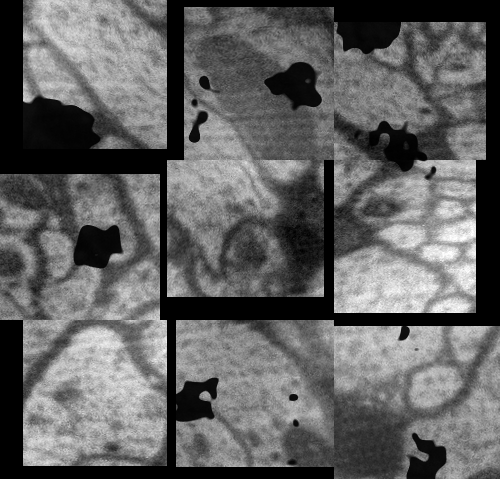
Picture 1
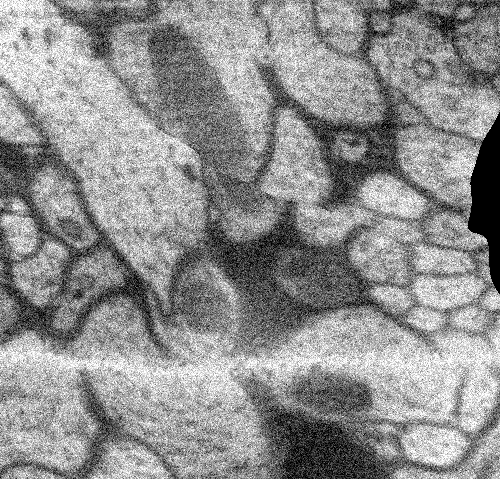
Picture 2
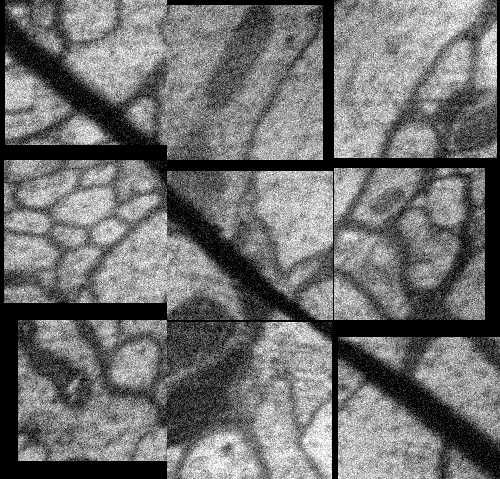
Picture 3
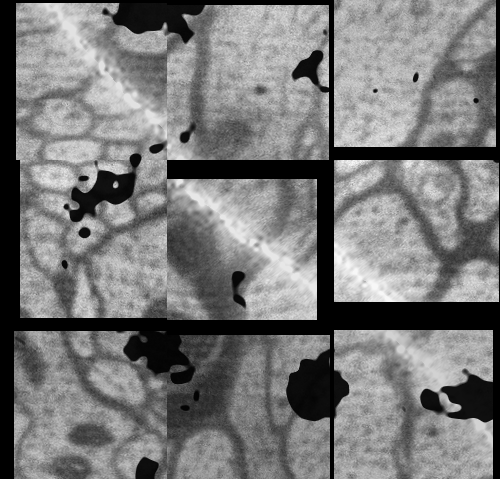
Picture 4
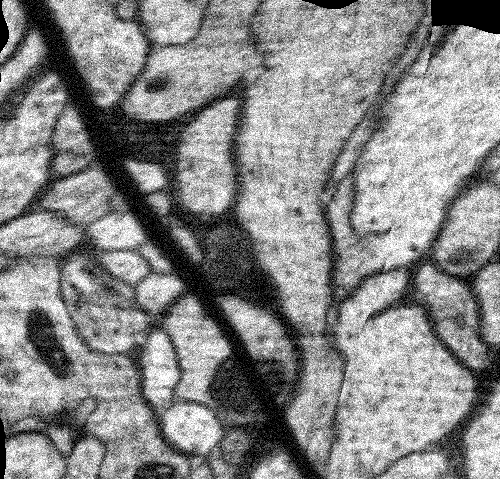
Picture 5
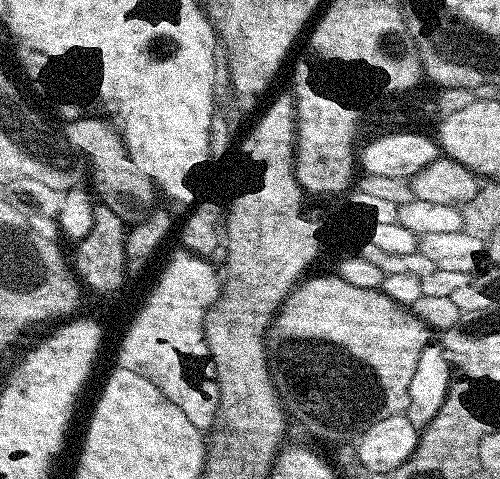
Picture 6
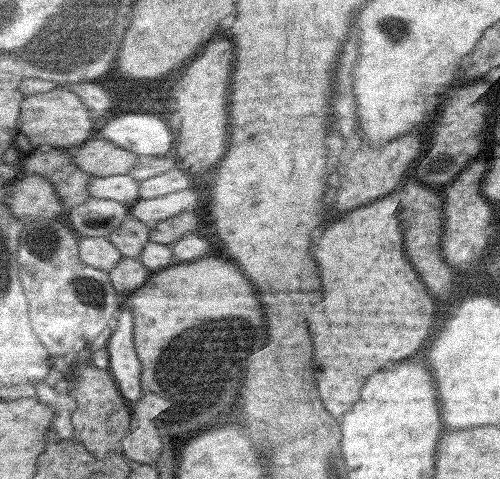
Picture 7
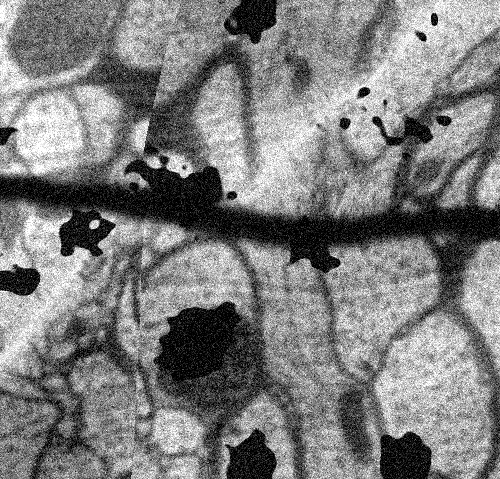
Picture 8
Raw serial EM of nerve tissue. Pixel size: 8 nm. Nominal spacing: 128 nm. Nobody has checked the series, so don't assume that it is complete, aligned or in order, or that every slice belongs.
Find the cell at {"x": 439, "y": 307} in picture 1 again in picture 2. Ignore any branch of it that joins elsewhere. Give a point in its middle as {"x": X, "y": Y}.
{"x": 484, "y": 392}

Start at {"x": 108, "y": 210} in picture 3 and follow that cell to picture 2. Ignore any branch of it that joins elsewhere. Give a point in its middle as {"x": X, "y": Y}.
{"x": 443, "y": 292}

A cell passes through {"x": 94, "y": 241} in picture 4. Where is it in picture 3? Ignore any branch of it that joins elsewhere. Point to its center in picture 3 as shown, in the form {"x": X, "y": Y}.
{"x": 74, "y": 268}

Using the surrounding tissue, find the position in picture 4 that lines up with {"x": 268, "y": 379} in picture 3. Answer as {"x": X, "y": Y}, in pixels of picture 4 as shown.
{"x": 243, "y": 387}

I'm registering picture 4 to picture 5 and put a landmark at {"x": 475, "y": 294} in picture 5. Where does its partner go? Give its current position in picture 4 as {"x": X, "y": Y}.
{"x": 470, "y": 170}

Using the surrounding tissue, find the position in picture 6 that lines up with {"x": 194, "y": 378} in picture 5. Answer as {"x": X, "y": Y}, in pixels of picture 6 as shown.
{"x": 403, "y": 386}

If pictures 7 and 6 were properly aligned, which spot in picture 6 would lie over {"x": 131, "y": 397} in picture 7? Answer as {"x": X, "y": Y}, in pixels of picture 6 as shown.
{"x": 408, "y": 425}

